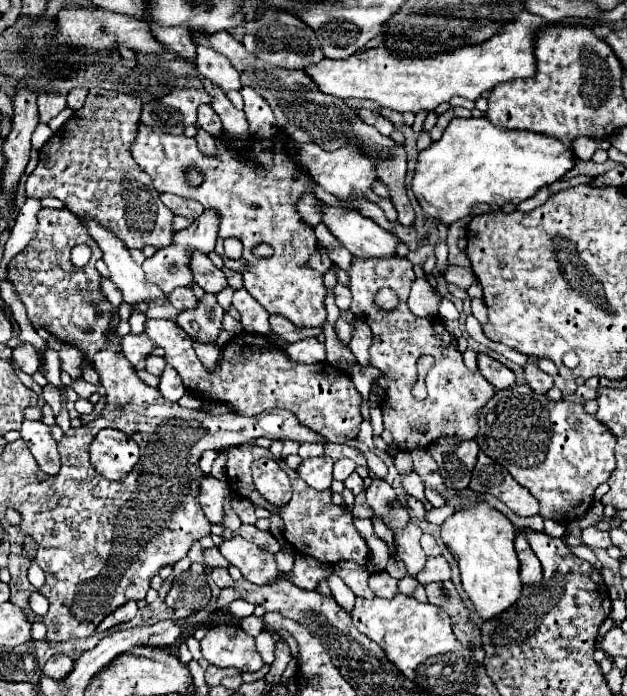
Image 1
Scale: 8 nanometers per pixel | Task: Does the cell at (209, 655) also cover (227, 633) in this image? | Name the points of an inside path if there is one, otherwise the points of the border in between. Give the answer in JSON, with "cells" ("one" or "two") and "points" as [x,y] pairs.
{"cells":"one","points":[[217,643]]}

